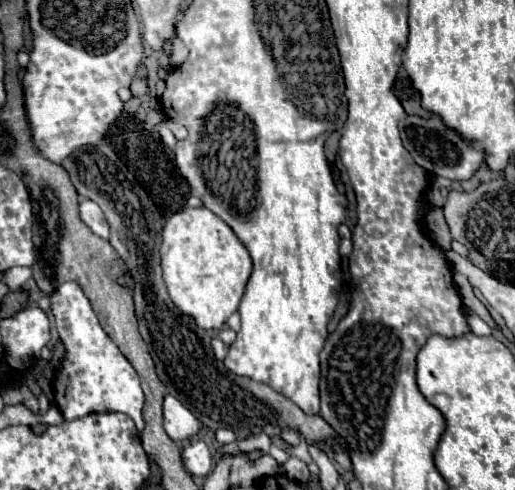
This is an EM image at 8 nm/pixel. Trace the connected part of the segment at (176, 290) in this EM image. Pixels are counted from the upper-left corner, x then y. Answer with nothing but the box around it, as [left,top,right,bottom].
[160,207,252,329]

